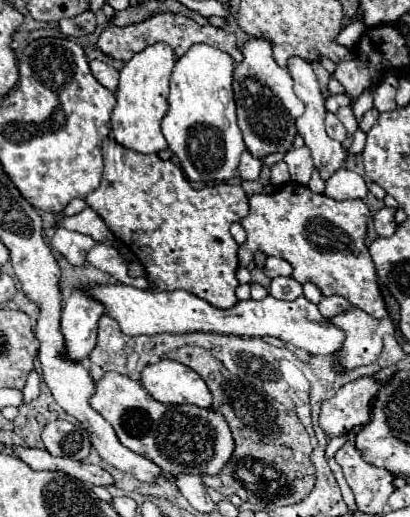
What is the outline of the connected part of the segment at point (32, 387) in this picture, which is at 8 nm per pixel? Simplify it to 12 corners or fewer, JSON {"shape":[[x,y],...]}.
{"shape":[[36,371],[28,375],[22,389],[24,401],[30,403],[40,393],[40,377]]}

